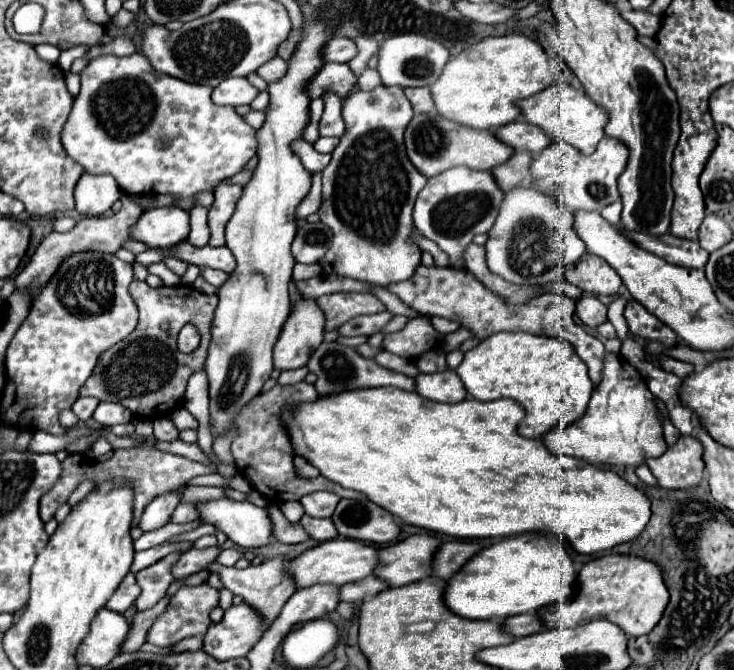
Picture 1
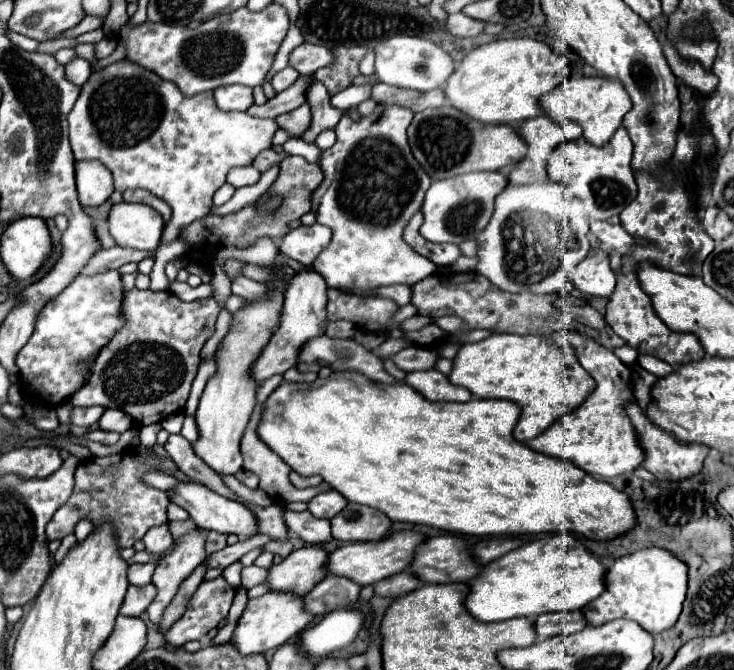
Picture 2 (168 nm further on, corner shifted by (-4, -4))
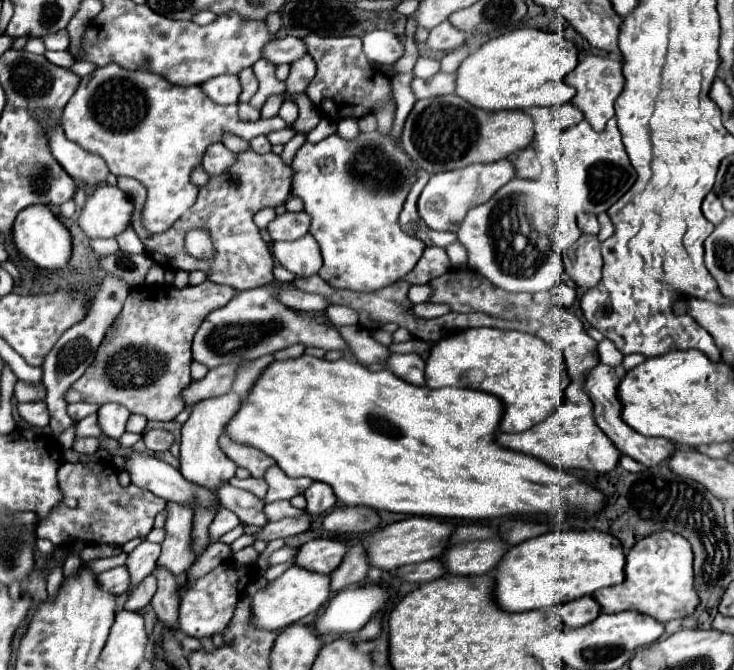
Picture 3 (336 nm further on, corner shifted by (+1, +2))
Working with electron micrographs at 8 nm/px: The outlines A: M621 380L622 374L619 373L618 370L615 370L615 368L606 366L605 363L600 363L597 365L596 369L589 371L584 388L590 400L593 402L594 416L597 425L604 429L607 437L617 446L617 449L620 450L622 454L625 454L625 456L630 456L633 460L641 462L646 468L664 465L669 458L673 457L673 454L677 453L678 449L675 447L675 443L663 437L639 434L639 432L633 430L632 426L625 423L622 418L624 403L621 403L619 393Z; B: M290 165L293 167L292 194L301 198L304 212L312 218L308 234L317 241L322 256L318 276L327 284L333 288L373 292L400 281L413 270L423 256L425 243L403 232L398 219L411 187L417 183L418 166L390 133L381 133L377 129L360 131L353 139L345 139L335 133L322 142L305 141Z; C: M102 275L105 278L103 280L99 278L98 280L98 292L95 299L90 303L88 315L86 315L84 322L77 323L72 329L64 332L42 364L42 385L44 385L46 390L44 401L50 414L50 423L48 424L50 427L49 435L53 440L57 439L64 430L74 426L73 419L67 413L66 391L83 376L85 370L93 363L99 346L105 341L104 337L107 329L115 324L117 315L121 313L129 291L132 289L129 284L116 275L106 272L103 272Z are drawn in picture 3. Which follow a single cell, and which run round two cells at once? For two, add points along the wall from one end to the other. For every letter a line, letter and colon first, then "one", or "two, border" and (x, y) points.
A: one
B: one
C: one

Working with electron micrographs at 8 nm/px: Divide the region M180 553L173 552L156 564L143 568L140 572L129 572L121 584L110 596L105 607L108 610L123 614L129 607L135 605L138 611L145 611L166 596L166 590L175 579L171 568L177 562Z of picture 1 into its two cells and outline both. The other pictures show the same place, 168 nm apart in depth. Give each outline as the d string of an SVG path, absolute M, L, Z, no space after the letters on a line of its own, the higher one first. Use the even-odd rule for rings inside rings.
M173 552L156 564L143 568L135 574L138 586L141 588L140 595L135 600L138 611L145 611L166 596L166 590L175 579L172 577L171 568L177 562L180 553Z
M132 571L129 572L122 579L121 584L114 592L113 596L110 596L105 607L108 610L123 614L129 607L135 605L135 600L140 595L141 588L138 586L136 577Z

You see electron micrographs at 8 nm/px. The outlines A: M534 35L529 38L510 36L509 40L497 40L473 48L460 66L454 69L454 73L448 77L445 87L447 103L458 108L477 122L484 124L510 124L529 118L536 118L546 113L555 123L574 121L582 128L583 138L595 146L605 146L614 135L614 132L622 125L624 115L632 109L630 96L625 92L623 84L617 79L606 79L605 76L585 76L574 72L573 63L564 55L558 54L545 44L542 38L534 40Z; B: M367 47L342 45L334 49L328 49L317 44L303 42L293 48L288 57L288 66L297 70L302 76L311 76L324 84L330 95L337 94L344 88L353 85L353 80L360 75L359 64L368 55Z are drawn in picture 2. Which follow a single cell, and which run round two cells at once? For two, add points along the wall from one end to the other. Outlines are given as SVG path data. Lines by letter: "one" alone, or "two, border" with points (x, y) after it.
A: two, border (573, 71), (565, 80), (546, 92), (538, 100), (543, 112)
B: two, border (331, 49), (332, 61), (321, 67), (312, 77)

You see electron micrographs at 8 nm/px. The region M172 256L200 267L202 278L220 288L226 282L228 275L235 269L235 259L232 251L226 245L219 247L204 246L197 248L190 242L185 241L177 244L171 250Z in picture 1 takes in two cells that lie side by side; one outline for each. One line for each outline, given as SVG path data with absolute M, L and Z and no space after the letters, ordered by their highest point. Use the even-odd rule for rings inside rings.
M185 241L177 244L171 250L172 256L188 263L188 265L196 265L200 268L209 267L223 270L230 275L235 269L235 259L232 251L226 245L219 247L204 246L197 248L190 242Z
M209 267L200 268L200 275L202 275L202 278L204 278L206 282L209 282L212 286L216 286L216 288L220 288L228 278L228 274L223 272L223 270Z

